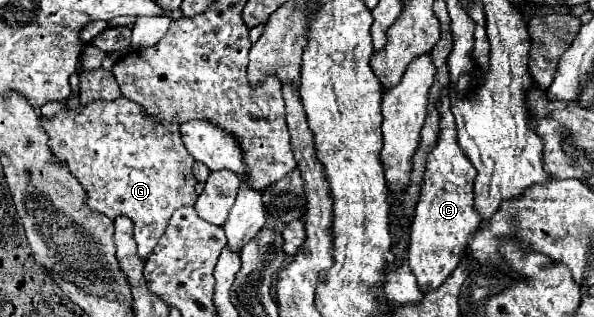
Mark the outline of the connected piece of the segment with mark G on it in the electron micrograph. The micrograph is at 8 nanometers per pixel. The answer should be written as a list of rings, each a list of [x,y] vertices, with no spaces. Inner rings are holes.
[[[116,98],[116,100],[110,100],[110,102],[106,102],[106,100],[94,100],[94,102],[86,104],[84,108],[78,108],[78,110],[62,108],[56,116],[52,116],[52,118],[44,118],[44,116],[40,116],[40,120],[42,120],[42,128],[44,128],[44,132],[48,134],[50,150],[52,150],[52,154],[54,154],[56,164],[64,164],[64,166],[68,166],[70,174],[72,174],[72,176],[80,182],[80,186],[86,190],[86,198],[84,198],[86,206],[88,206],[90,210],[94,210],[94,212],[100,212],[100,214],[108,216],[110,220],[114,220],[116,216],[128,216],[128,218],[132,220],[132,224],[134,224],[134,238],[136,238],[136,242],[138,242],[138,256],[140,256],[142,260],[148,260],[148,256],[152,254],[152,250],[154,250],[154,246],[158,244],[160,236],[164,234],[164,230],[166,230],[168,220],[172,218],[172,214],[174,214],[178,208],[182,208],[182,206],[194,206],[194,202],[196,202],[196,198],[198,198],[196,192],[194,192],[196,178],[194,178],[194,174],[192,174],[194,158],[190,158],[190,154],[188,154],[186,148],[182,146],[182,140],[180,140],[180,132],[178,132],[178,128],[176,128],[174,124],[156,124],[152,118],[146,118],[146,114],[142,112],[142,108],[138,110],[138,104],[134,104],[134,102],[128,100],[128,98]]]

